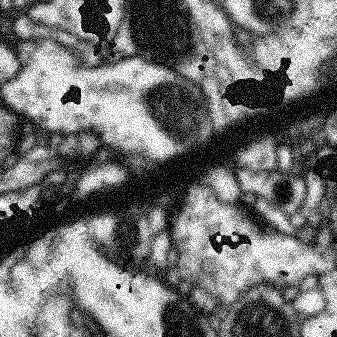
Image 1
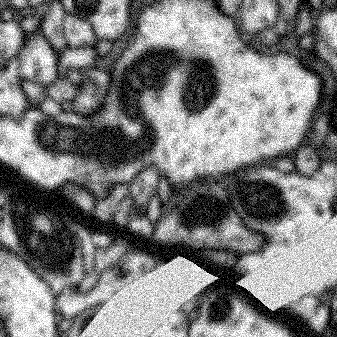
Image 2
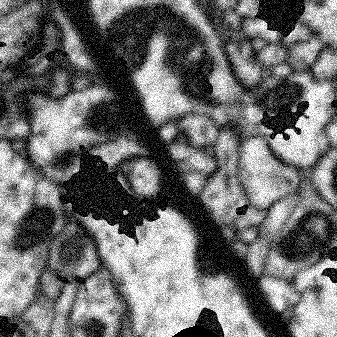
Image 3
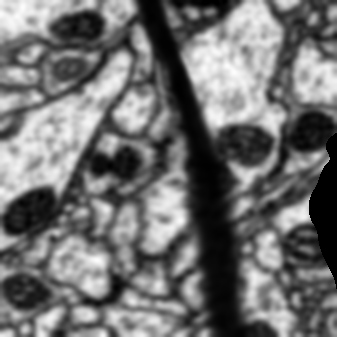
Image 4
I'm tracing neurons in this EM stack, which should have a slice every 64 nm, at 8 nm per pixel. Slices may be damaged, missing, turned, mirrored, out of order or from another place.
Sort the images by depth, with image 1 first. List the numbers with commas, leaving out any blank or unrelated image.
1, 4, 3, 2

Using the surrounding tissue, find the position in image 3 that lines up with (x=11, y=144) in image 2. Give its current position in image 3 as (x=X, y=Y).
(x=313, y=107)

